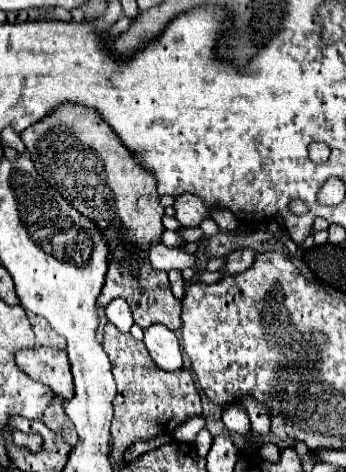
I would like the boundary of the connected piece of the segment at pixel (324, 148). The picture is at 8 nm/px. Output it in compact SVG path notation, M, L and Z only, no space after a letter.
M312 143L308 149L310 149L310 159L314 163L324 163L328 159L328 155L330 155L328 145L324 145L324 143Z

